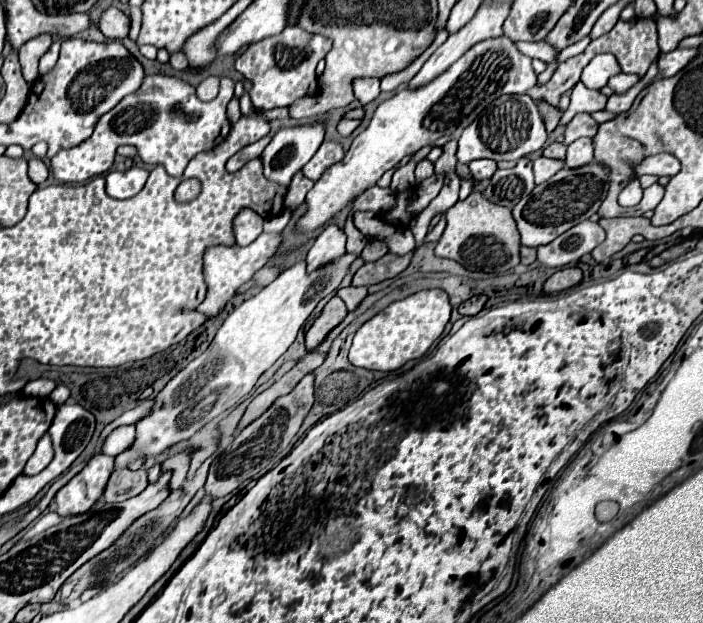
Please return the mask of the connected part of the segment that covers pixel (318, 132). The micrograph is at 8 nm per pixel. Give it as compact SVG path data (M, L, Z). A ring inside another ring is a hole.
M309 122L279 130L263 152L265 178L289 186L295 172L299 172L317 152L325 136L323 122Z

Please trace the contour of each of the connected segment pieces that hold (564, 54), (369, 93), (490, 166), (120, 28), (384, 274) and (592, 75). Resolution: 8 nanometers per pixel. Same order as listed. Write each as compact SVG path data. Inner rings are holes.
M585 36L583 40L579 40L579 42L575 42L575 44L571 44L571 46L567 46L565 50L561 50L559 52L559 56L557 56L557 60L559 62L563 62L567 60L567 58L571 58L573 56L577 56L587 48L587 44L591 42L591 36Z
M361 78L361 80L355 80L353 90L355 90L355 98L357 98L357 102L361 106L373 102L379 96L379 92L381 92L377 78Z
M475 160L469 164L469 170L471 170L471 176L473 180L481 182L481 180L487 180L495 174L497 170L497 164L493 160Z
M107 8L103 14L101 14L101 18L99 18L99 22L97 22L97 26L99 26L99 30L103 32L103 36L105 38L127 38L127 32L129 32L129 18L121 12L121 10L117 10L117 8Z
M387 252L383 258L363 264L357 270L357 274L353 276L353 286L371 286L371 284L379 284L389 278L395 278L397 274L401 274L409 266L411 256L413 256L413 252L409 252L405 256L397 256L397 254Z
M597 54L585 68L583 68L583 74L581 74L581 82L587 86L587 88L593 88L593 90L601 90L611 76L619 74L621 68L615 60L615 56L611 54Z

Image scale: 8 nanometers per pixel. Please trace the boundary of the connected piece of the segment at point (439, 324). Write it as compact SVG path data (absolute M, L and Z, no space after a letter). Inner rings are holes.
M421 290L405 300L393 302L389 308L373 316L365 322L351 344L349 360L351 364L365 368L365 370L381 370L393 372L401 368L409 360L417 360L427 354L433 342L443 334L451 316L449 296L443 290Z

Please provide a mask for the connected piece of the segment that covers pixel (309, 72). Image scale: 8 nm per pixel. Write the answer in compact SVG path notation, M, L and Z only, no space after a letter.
M289 26L277 36L269 36L249 48L237 58L235 70L251 82L251 102L256 110L269 110L276 107L287 107L303 96L317 92L317 62L329 52L331 40L319 34L309 34L299 26Z

